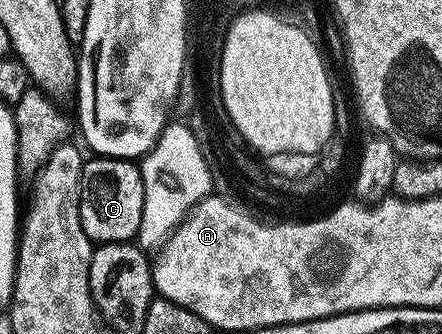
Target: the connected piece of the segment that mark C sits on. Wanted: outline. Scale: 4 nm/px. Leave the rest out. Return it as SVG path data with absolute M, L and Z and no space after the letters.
M105 157L88 159L81 187L80 221L84 233L96 245L123 244L134 241L141 233L146 190L142 172L134 161Z

